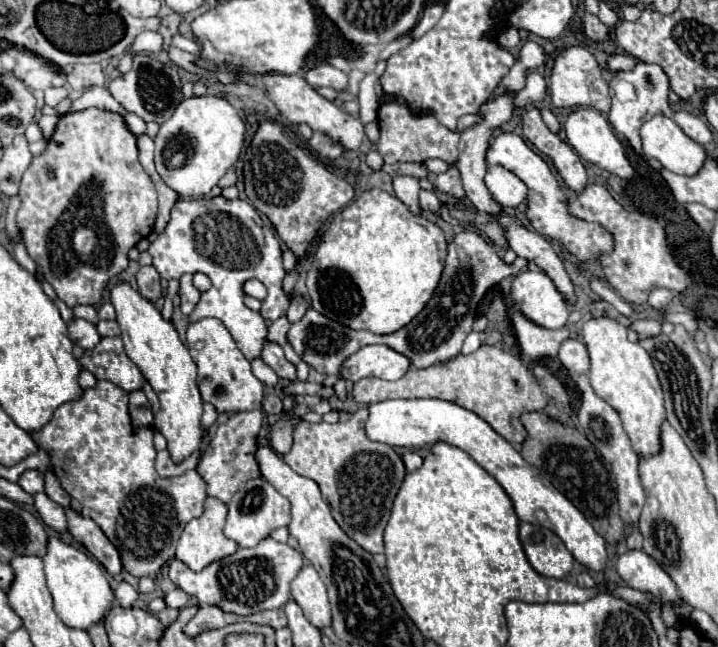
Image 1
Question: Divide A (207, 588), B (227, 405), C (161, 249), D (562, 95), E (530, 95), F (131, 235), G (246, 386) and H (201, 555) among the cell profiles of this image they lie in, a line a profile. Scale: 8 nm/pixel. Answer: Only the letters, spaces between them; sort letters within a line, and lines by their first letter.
A
B G
C
D
E
F
H

